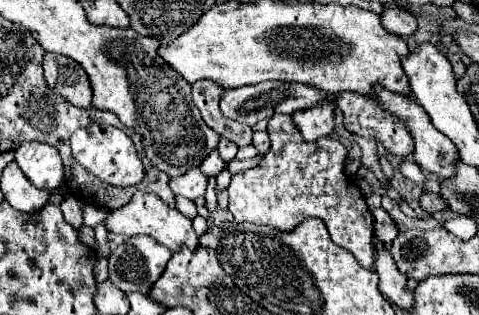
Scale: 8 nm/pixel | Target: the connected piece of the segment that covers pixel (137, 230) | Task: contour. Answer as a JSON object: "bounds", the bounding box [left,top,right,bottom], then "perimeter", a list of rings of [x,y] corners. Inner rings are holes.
{"bounds":[103,191,197,251],"perimeter":[[[135,191],[131,201],[115,211],[109,211],[107,219],[103,223],[105,223],[107,231],[117,233],[117,235],[125,235],[125,237],[149,235],[149,237],[157,239],[161,245],[169,247],[171,251],[177,251],[179,245],[187,245],[189,249],[195,249],[195,245],[197,245],[197,235],[193,231],[191,219],[187,219],[183,213],[165,205],[157,195],[147,193],[147,191]]]}

